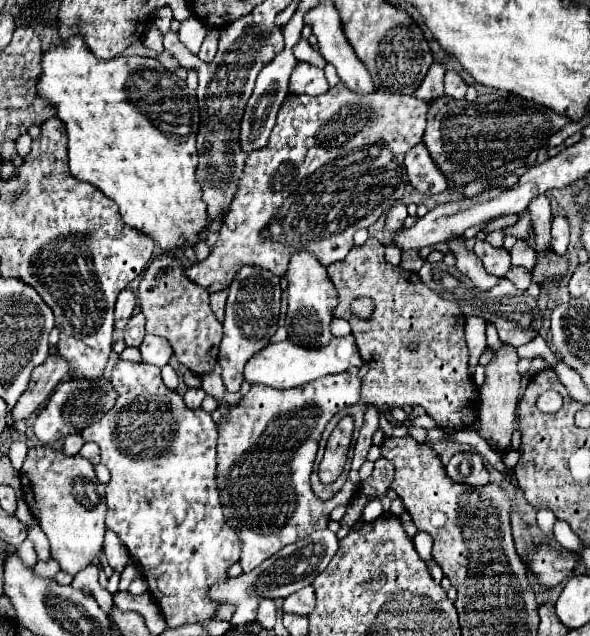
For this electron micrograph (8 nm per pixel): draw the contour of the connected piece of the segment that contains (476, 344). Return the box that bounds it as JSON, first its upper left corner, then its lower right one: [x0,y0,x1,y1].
[466,318,486,378]

